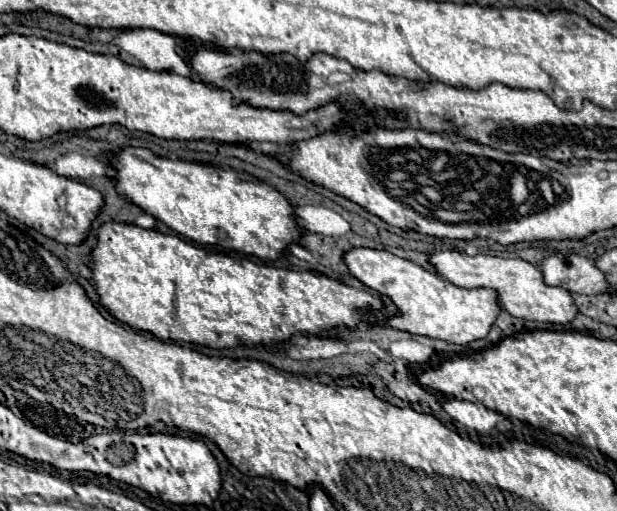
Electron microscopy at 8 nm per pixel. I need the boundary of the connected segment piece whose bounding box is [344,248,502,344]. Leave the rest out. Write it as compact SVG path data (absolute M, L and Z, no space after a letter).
M352 248L344 254L344 264L356 280L380 292L382 296L388 296L396 306L396 312L392 316L384 318L384 322L376 322L374 326L390 326L396 330L422 334L450 344L470 344L472 340L484 338L488 334L498 312L502 310L496 302L494 290L468 290L454 286L436 272L428 272L416 266L414 262L398 258L386 250Z

